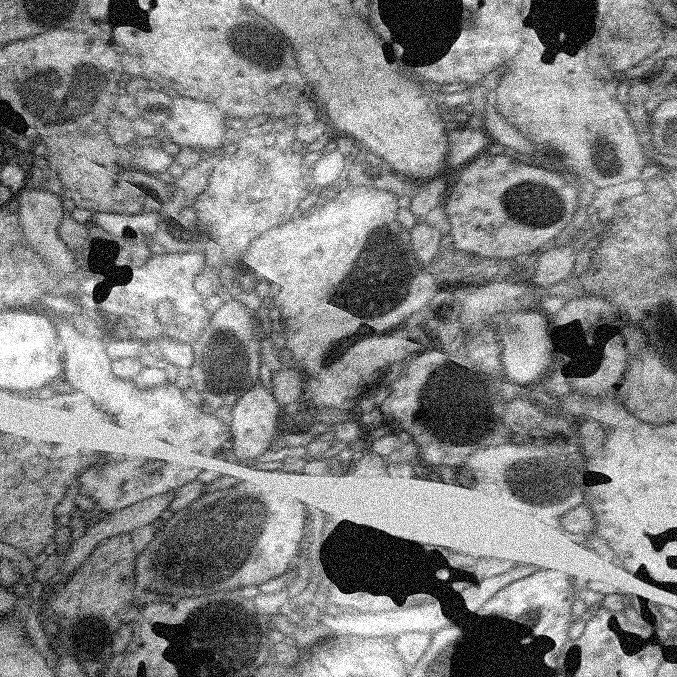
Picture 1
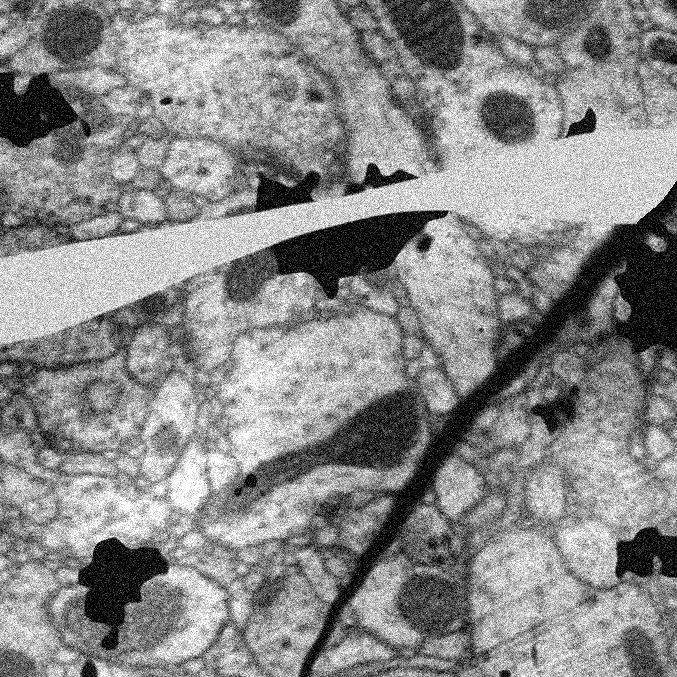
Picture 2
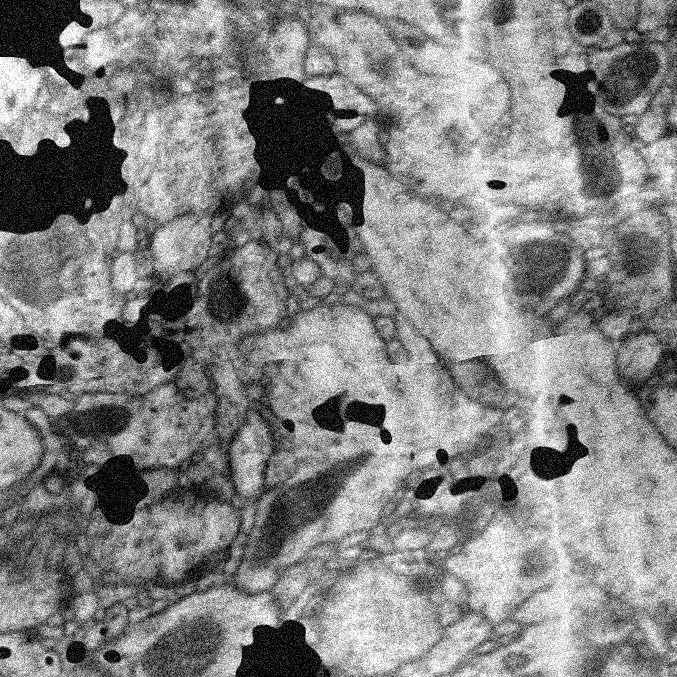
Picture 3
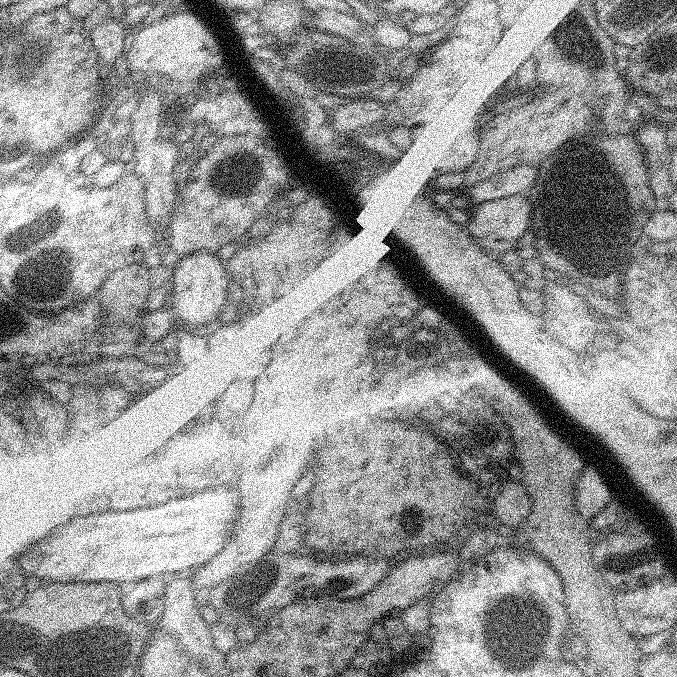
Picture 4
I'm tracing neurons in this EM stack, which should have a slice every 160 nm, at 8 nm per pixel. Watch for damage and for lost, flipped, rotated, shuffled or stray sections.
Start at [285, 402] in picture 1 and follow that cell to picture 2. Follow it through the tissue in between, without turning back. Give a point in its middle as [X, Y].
[223, 471]

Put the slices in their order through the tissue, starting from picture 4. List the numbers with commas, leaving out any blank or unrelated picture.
4, 3, 2, 1

